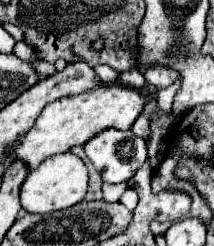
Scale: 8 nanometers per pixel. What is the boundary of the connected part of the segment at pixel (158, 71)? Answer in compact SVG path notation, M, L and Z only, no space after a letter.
M150 66L150 70L142 72L146 76L146 80L154 86L154 88L166 88L176 80L176 70L170 70L168 66Z

